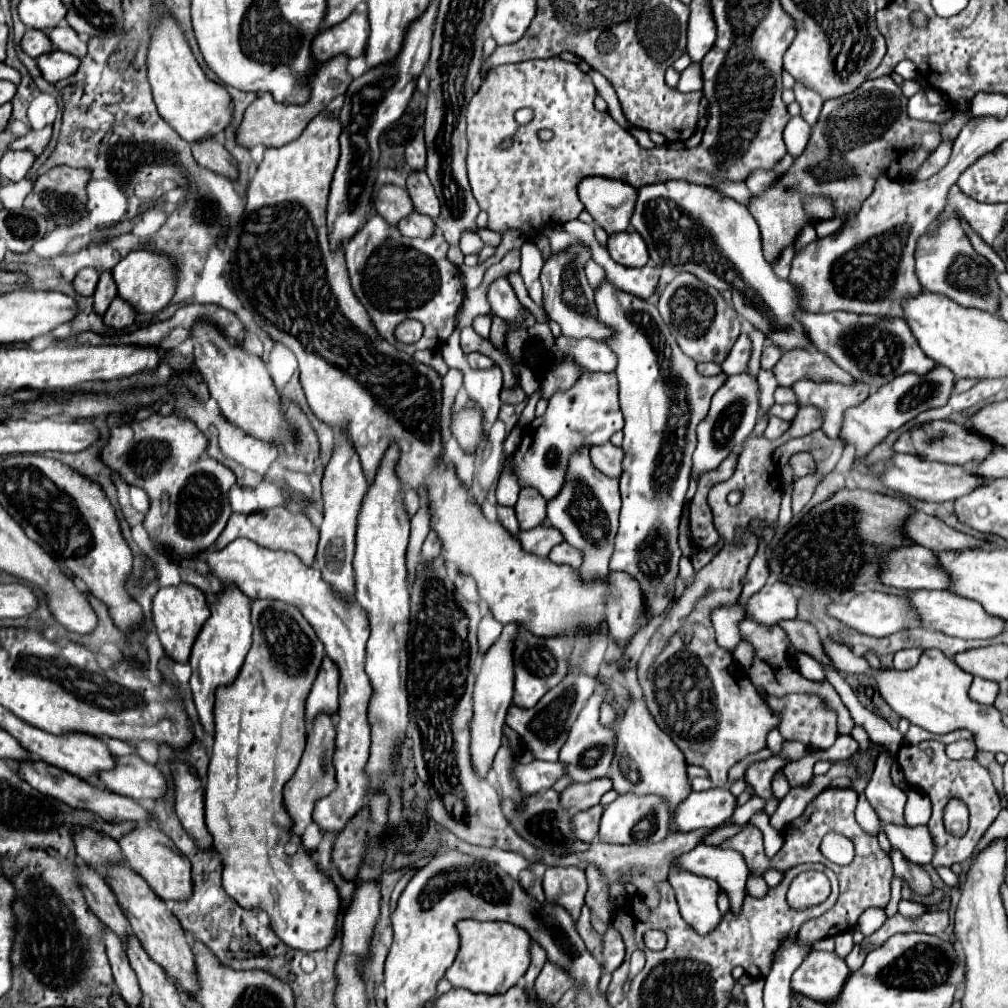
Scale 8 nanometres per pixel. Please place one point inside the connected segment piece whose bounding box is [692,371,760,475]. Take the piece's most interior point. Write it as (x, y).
(734, 410)

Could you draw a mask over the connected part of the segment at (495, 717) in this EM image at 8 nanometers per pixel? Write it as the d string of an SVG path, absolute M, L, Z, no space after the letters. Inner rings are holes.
M516 623L504 625L504 631L498 637L498 641L484 653L482 667L480 667L480 673L476 677L470 751L472 751L472 765L482 777L486 777L486 773L490 771L494 755L500 747L504 717L506 717L506 711L508 711L512 697L514 697L514 659L512 659L512 653L514 653L514 641L516 641L518 631L520 631L520 625L516 625Z

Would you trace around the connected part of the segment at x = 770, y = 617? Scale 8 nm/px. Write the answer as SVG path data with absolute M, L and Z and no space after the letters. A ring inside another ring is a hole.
M766 583L754 597L746 603L746 617L758 625L776 625L782 619L796 617L796 597L792 595L788 585Z

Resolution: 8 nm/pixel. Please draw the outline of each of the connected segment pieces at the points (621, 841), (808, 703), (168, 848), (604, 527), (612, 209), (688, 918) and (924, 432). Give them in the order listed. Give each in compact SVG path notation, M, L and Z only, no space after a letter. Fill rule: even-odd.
M618 795L602 815L600 823L600 839L604 843L616 845L630 845L630 843L656 843L666 837L670 831L670 813L666 803L660 797L638 797L638 795Z
M790 695L790 697L768 697L768 705L782 717L780 733L784 739L796 739L810 749L828 749L834 745L838 731L834 729L834 713L826 713L822 709L822 701L806 695Z
M134 829L132 833L128 833L128 837L120 839L118 843L128 861L128 867L138 873L162 901L186 901L192 895L190 861L174 847L170 837L166 837L162 831Z
M578 447L568 461L564 485L556 497L548 501L546 517L562 533L564 541L574 545L582 553L582 565L578 575L582 581L606 581L608 561L614 551L614 537L618 531L620 491L618 481L602 475L590 461L590 447Z
M586 177L578 185L580 201L594 217L594 223L606 233L620 233L630 227L630 217L638 197L638 189L620 179Z
M678 863L672 865L668 881L676 891L680 913L686 923L690 923L698 933L708 933L714 929L714 925L718 925L722 913L716 905L720 891L716 881L694 875L682 869Z
M928 421L922 425L916 425L912 429L908 429L906 433L902 433L898 437L898 441L892 445L894 453L910 453L928 461L938 461L938 463L954 463L954 465L966 465L966 463L974 463L980 461L982 457L986 457L986 453L990 453L992 449L992 441L980 437L978 433L958 425L958 423L950 423L950 421Z

